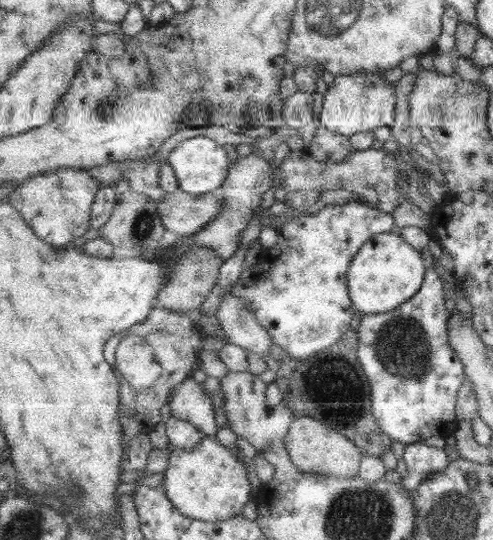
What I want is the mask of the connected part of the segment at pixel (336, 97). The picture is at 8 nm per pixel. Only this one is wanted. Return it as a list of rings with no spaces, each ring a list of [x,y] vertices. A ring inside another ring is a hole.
[[[360,71],[335,77],[323,94],[320,122],[329,130],[345,136],[369,132],[381,126],[393,126],[397,94],[393,83],[387,82],[383,71]]]

